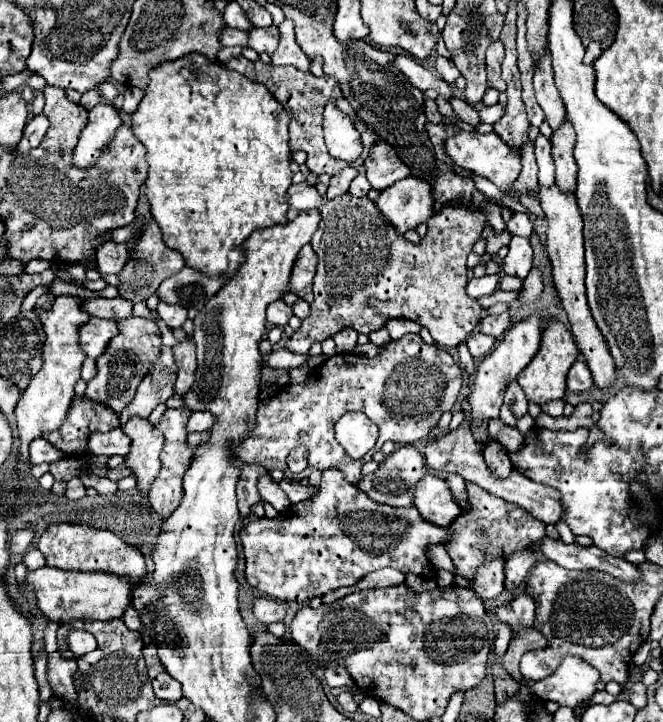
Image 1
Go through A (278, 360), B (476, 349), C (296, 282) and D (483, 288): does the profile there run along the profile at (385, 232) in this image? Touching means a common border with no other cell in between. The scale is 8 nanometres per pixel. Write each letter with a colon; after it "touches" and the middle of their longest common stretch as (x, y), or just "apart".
A: touches (293, 351)
B: touches (470, 334)
C: touches (317, 263)
D: touches (467, 293)

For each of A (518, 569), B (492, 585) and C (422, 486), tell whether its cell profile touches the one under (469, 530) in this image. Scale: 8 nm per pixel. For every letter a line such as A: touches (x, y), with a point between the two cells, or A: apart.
A: touches (516, 552)
B: touches (487, 563)
C: touches (455, 517)

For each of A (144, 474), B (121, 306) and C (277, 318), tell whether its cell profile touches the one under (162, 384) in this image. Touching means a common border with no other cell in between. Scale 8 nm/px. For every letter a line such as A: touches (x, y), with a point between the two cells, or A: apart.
A: touches (133, 418)
B: apart
C: apart

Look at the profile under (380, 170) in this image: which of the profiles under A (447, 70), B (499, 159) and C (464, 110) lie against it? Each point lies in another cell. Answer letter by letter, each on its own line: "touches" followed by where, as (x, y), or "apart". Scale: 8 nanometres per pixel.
A: apart
B: apart
C: apart

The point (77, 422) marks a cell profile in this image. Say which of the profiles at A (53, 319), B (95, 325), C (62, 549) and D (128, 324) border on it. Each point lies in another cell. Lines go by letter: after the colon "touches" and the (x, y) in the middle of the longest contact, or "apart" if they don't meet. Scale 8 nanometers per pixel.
A: touches (64, 418)
B: apart
C: apart
D: touches (102, 402)

